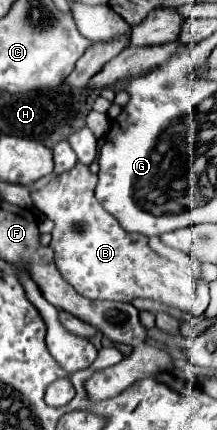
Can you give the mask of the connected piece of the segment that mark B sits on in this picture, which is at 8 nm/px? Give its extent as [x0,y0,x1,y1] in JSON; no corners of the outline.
[31,162,195,310]

